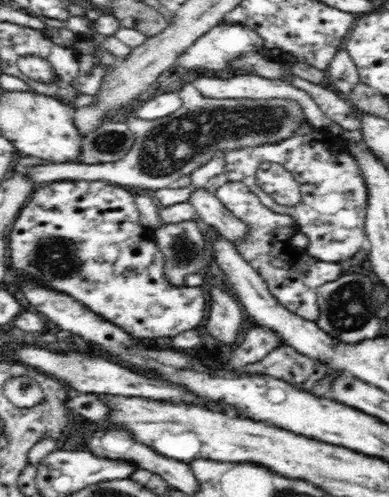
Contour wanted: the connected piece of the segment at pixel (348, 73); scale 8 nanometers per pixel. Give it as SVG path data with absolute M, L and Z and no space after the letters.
M340 50L331 60L327 69L330 72L331 88L344 97L350 94L360 82L357 66L346 50Z

